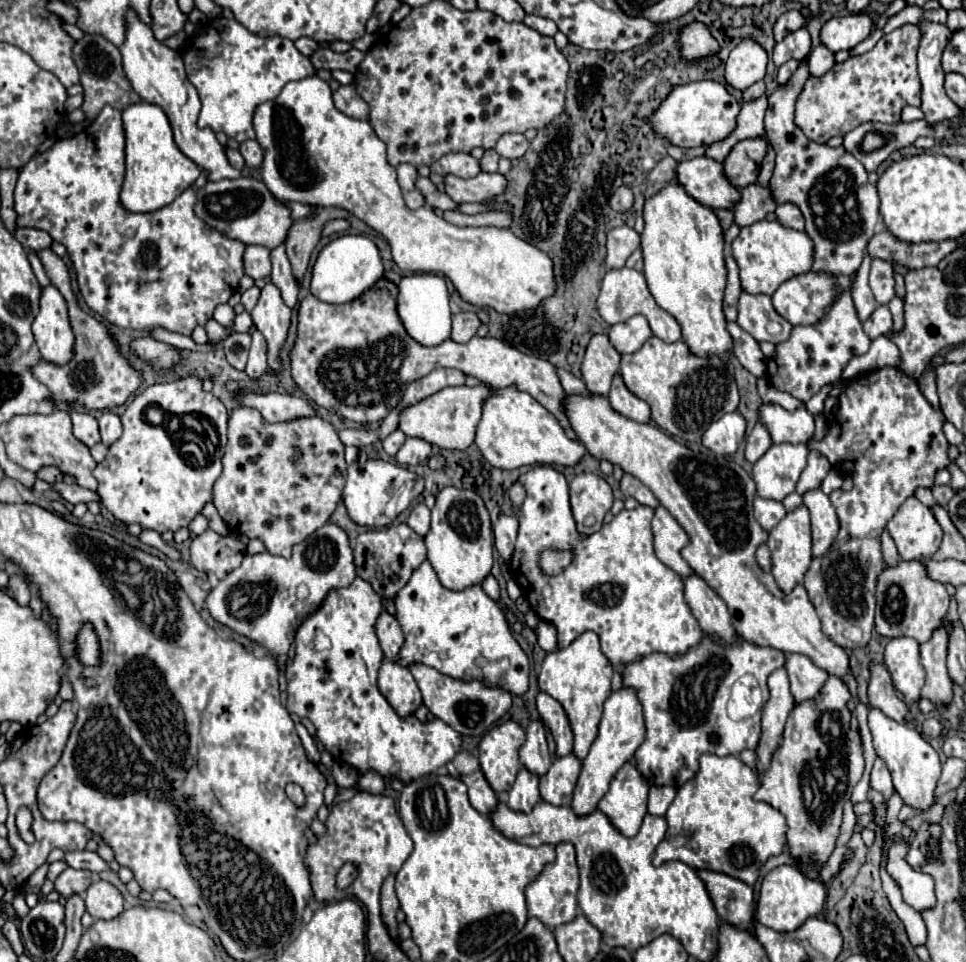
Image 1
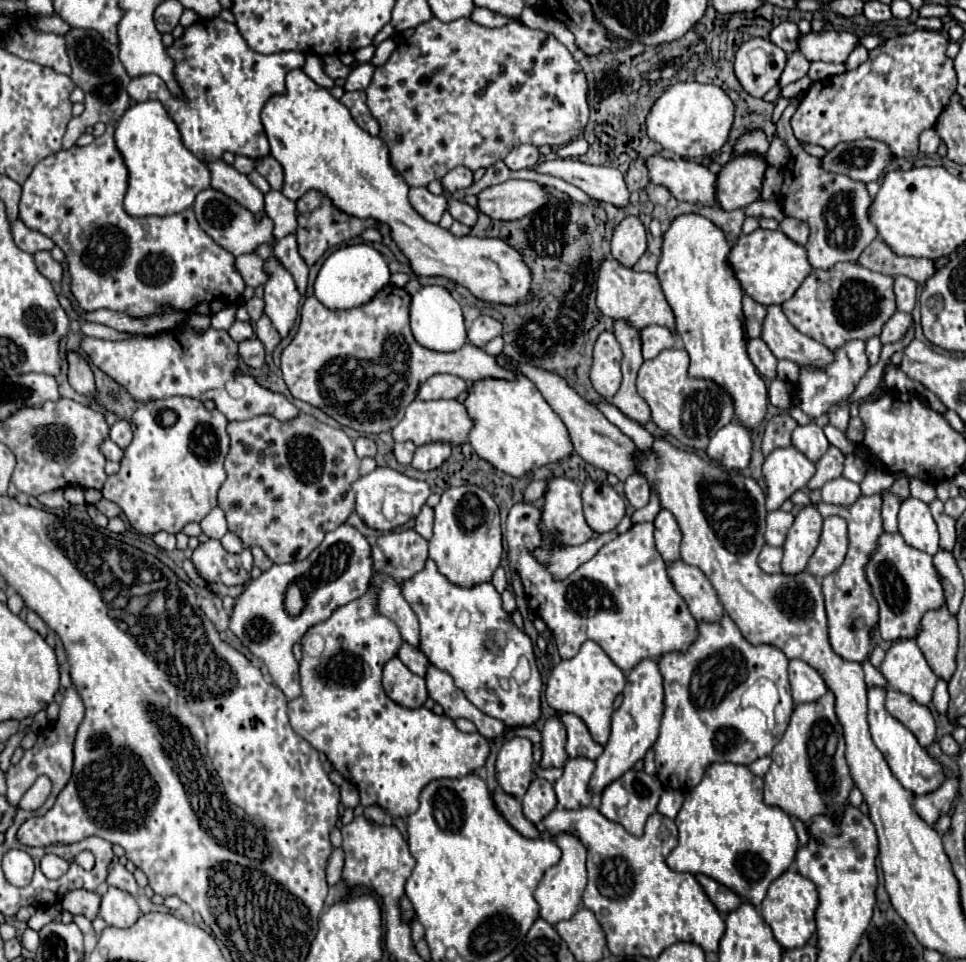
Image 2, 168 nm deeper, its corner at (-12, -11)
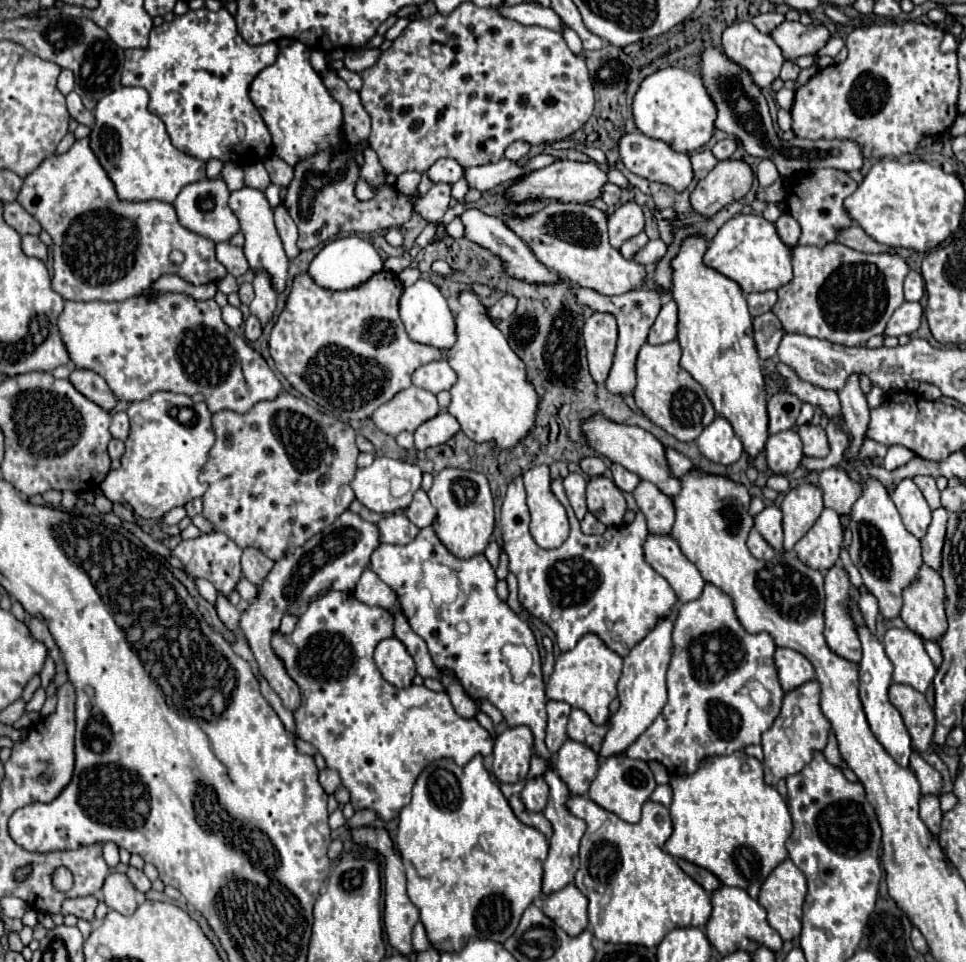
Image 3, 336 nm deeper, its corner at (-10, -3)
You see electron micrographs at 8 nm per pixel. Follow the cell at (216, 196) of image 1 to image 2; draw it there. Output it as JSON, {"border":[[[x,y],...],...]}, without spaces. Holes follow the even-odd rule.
{"border":[[[206,188],[204,192],[200,192],[194,200],[194,214],[196,220],[200,224],[200,228],[224,250],[232,252],[234,256],[240,254],[248,254],[254,252],[254,248],[258,248],[260,244],[274,244],[276,240],[272,238],[272,220],[268,216],[264,216],[260,222],[254,220],[254,216],[238,206],[234,200],[230,200],[228,196],[224,196],[220,190],[216,188]]]}

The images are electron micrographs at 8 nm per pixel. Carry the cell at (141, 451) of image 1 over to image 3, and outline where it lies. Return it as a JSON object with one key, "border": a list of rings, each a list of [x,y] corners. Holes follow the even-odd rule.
{"border":[[[154,392],[150,398],[132,402],[126,410],[130,418],[130,436],[126,438],[126,452],[120,458],[120,468],[110,470],[104,482],[100,484],[102,492],[108,500],[128,504],[138,518],[144,520],[156,520],[160,522],[172,508],[186,506],[194,498],[202,498],[206,492],[206,484],[200,482],[200,472],[204,470],[210,450],[214,446],[214,430],[212,430],[212,412],[204,402],[192,402],[186,394],[174,394],[174,392]],[[180,408],[190,408],[190,426],[184,426],[178,422],[176,414]]]}

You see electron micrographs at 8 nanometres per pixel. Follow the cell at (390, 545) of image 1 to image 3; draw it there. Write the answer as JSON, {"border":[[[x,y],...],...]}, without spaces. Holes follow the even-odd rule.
{"border":[[[404,514],[386,516],[384,520],[378,522],[378,530],[380,530],[380,542],[388,544],[408,544],[420,532],[420,528],[414,526]]]}

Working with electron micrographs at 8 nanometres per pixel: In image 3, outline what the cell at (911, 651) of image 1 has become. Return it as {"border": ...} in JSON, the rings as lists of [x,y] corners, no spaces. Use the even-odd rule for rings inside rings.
{"border":[[[890,628],[884,634],[884,650],[894,666],[892,680],[926,692],[936,676],[936,668],[922,646],[922,638],[908,628]]]}

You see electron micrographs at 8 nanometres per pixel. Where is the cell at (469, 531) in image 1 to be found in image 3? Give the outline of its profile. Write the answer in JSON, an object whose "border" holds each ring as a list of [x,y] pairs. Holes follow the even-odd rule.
{"border":[[[446,468],[434,478],[428,498],[438,510],[432,528],[440,542],[460,560],[484,554],[494,530],[494,500],[486,476],[470,470]]]}

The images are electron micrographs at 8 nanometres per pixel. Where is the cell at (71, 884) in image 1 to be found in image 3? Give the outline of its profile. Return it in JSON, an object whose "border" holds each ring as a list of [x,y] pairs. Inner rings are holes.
{"border":[[[80,896],[80,898],[68,898],[62,904],[62,914],[74,914],[78,918],[84,918],[88,922],[94,920],[94,908],[98,900],[94,896]]]}

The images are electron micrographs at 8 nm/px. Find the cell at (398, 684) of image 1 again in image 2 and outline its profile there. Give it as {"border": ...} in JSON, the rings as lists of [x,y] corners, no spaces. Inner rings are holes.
{"border":[[[398,656],[390,658],[384,664],[382,684],[384,684],[386,694],[394,702],[398,702],[402,706],[408,706],[408,708],[420,708],[424,704],[424,700],[428,698],[424,678],[410,672]]]}

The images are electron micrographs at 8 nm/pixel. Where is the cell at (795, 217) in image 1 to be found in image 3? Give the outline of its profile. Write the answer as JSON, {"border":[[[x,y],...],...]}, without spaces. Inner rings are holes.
{"border":[[[782,212],[782,216],[780,216],[774,224],[776,224],[776,230],[778,230],[780,238],[782,238],[788,246],[796,246],[798,236],[800,236],[800,224],[798,224],[788,212]]]}

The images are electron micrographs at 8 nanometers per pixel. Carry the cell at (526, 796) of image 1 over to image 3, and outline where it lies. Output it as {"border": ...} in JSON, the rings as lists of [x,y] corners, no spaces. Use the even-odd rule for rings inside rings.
{"border":[[[538,776],[538,778],[532,778],[526,782],[524,790],[520,792],[520,798],[530,812],[542,812],[548,802],[548,792],[550,792],[550,788],[548,788],[544,776]]]}

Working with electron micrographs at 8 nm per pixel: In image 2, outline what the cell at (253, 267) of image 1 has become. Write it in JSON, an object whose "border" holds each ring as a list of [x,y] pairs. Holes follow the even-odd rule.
{"border":[[[256,254],[236,256],[234,268],[240,272],[246,286],[256,288],[256,286],[262,286],[268,280],[268,276],[264,272],[264,260],[260,256],[256,256]]]}

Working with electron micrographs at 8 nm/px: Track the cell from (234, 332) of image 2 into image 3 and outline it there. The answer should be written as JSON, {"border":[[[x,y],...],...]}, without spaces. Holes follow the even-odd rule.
{"border":[[[230,304],[222,308],[222,320],[224,320],[232,330],[240,330],[242,324],[244,324],[244,318],[242,318],[240,308],[234,308],[234,306],[230,306]]]}

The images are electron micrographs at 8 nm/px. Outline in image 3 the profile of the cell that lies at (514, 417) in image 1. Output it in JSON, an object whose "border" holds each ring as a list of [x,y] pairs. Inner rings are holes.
{"border":[[[462,292],[460,304],[462,310],[456,314],[458,340],[448,350],[448,364],[458,374],[458,382],[450,390],[452,402],[448,412],[458,420],[462,432],[470,440],[478,444],[494,442],[504,450],[514,448],[534,430],[540,396],[526,376],[524,362],[484,314],[478,296],[474,292]]]}

